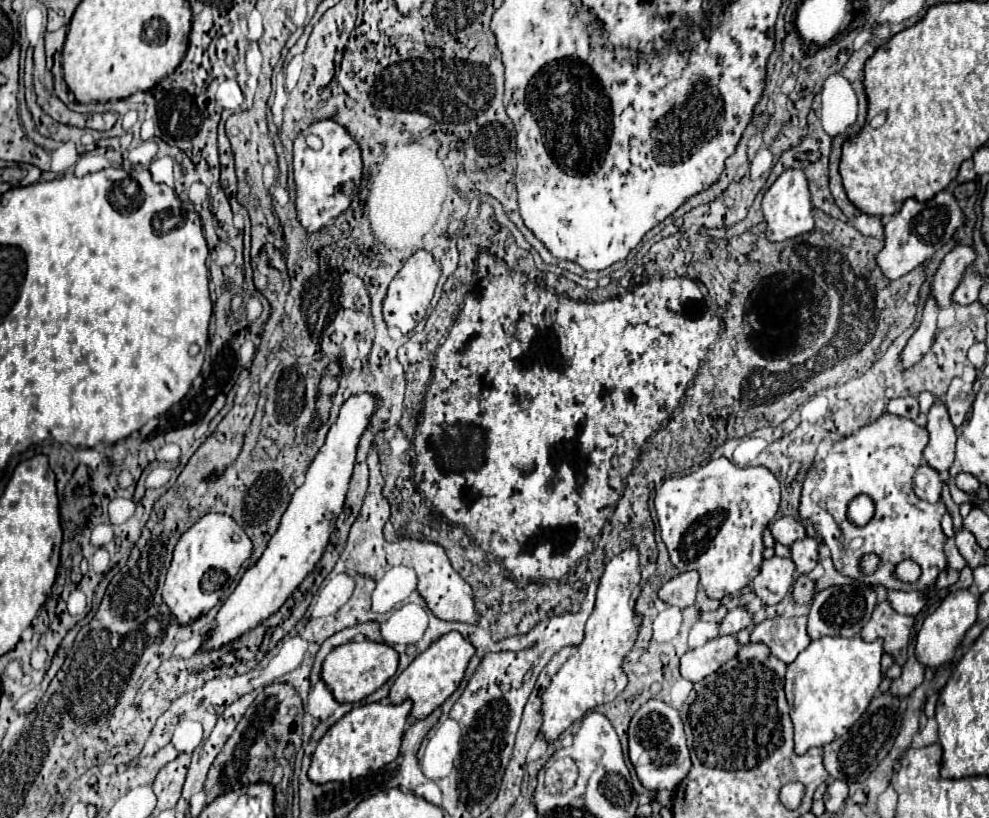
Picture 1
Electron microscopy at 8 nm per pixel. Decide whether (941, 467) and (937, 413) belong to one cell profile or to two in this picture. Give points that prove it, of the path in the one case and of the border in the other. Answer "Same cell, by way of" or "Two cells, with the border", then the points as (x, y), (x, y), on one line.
Same cell, by way of (942, 463), (935, 438)

